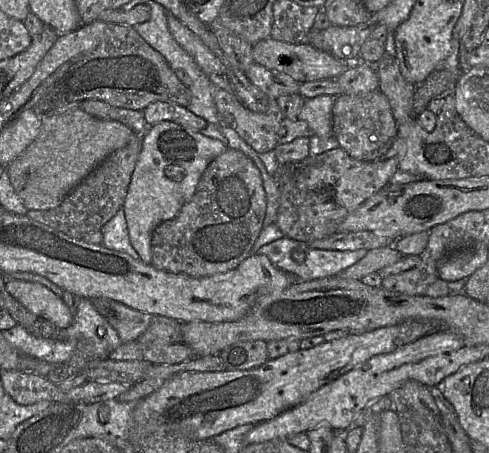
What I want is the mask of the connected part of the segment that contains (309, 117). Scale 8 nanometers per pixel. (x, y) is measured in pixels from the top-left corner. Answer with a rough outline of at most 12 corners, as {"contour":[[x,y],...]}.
{"contour":[[332,95],[305,99],[297,118],[314,135],[333,135]]}

